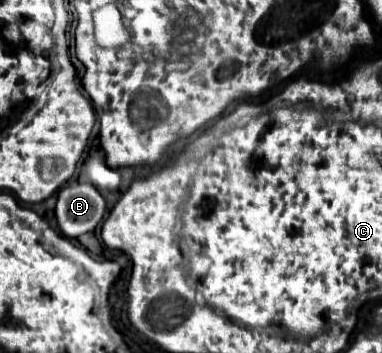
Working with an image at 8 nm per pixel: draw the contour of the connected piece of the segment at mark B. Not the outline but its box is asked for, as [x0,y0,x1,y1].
[55,182,105,238]

